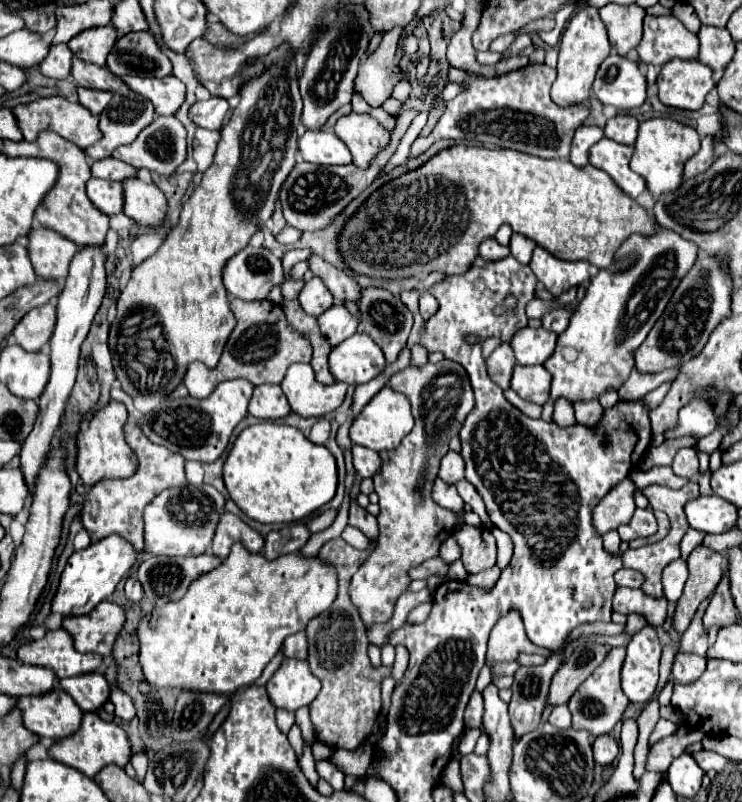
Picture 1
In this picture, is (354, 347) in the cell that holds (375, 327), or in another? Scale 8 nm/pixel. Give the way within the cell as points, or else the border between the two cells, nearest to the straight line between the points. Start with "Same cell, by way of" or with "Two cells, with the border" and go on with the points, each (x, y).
Two cells, with the border (359, 330), (361, 332), (366, 333), (366, 335), (369, 335), (378, 344), (378, 347), (380, 347), (380, 349), (383, 351), (387, 364)

